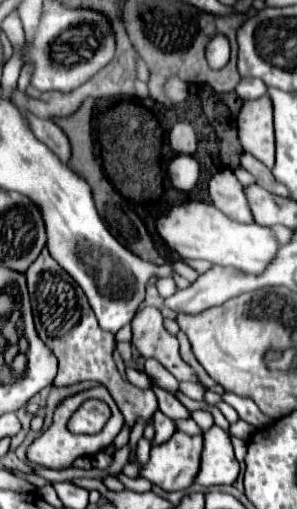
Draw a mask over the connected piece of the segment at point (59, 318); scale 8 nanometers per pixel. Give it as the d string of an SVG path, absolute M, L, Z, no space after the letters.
M42 249L38 259L26 271L28 291L32 299L34 323L38 337L58 359L58 375L54 387L68 387L80 381L98 381L108 387L110 395L116 399L118 409L124 415L124 421L132 427L138 417L152 419L158 411L158 401L152 389L138 389L130 383L124 383L116 365L114 365L114 347L116 339L112 333L100 329L84 291L74 283L74 279L52 259L48 249Z

